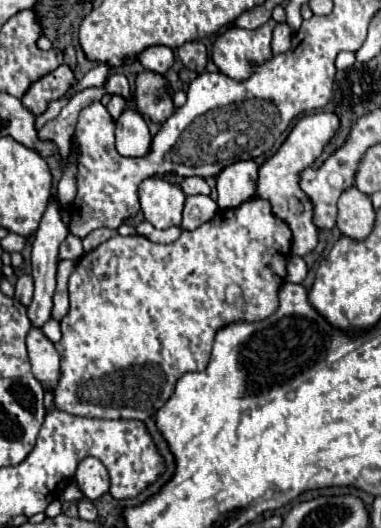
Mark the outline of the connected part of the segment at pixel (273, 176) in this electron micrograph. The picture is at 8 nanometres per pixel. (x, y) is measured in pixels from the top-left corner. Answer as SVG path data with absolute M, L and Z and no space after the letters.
M331 111L301 117L291 129L285 143L279 147L279 151L259 167L259 181L257 181L255 195L261 199L267 199L273 207L273 213L285 223L289 223L293 231L293 247L291 247L293 255L303 257L317 247L317 227L313 223L313 203L299 187L301 171L311 167L321 157L325 145L329 145L329 141L337 135L339 125L341 125L339 115Z

